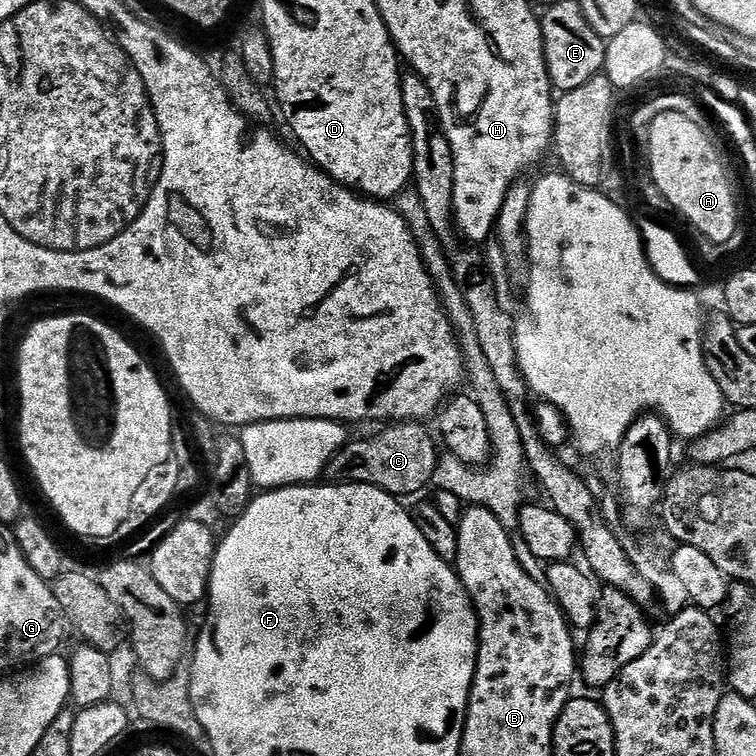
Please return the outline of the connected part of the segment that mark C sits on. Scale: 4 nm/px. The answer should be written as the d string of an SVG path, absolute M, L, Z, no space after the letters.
M396 422L373 440L349 443L347 479L354 484L369 484L386 490L394 497L416 496L424 487L428 488L434 472L441 462L442 453L436 445L437 433L428 429L424 422Z

